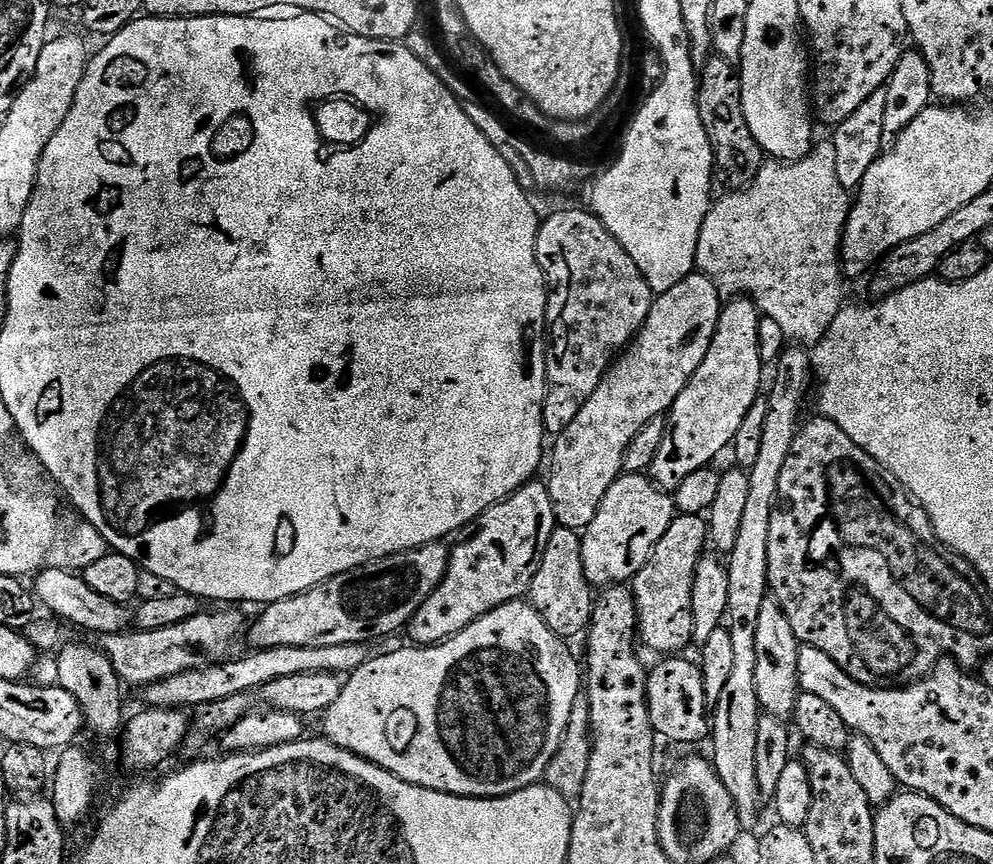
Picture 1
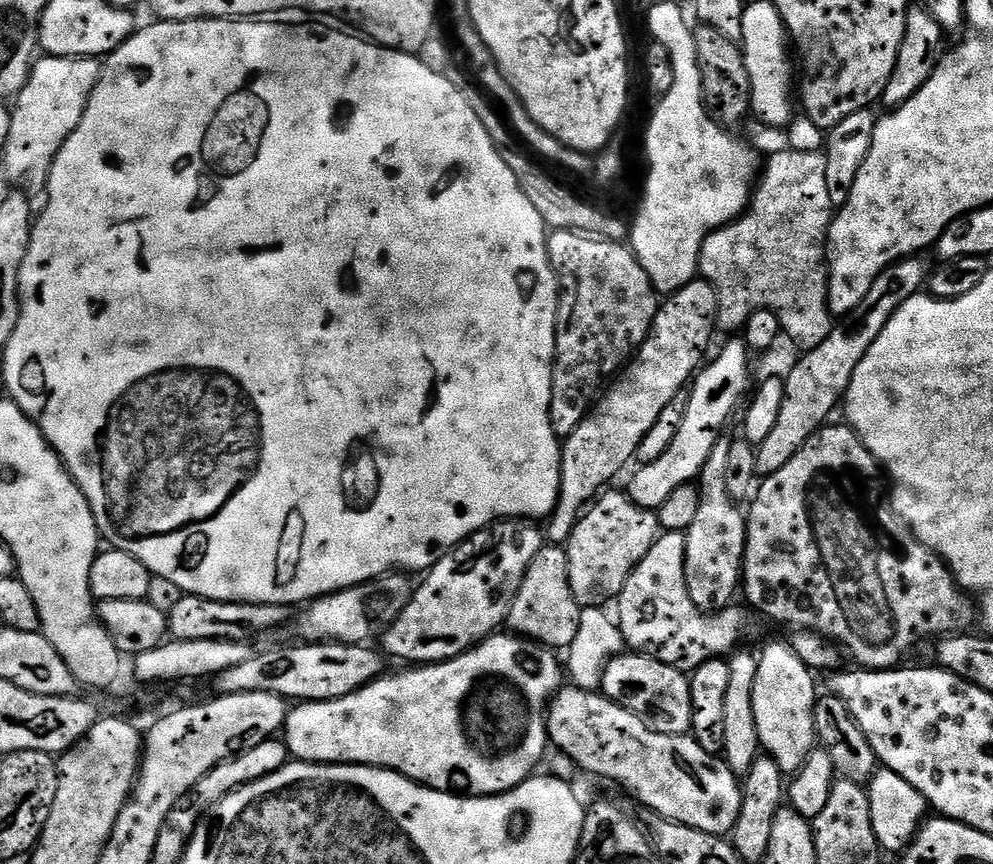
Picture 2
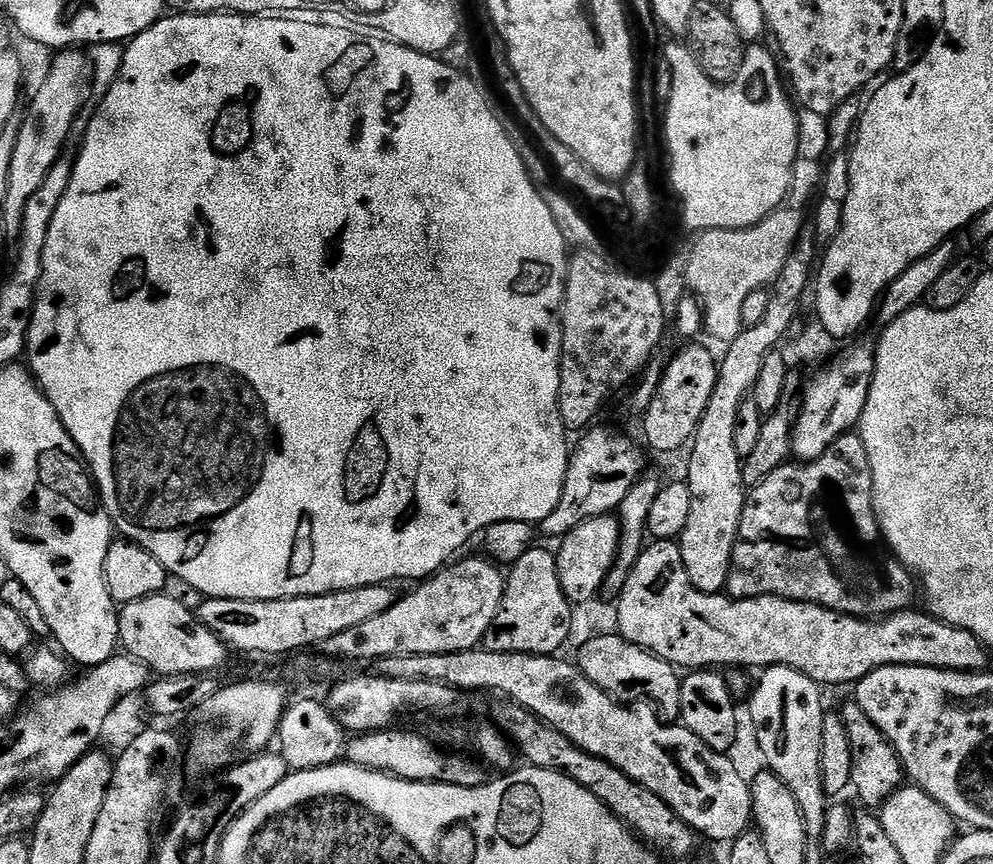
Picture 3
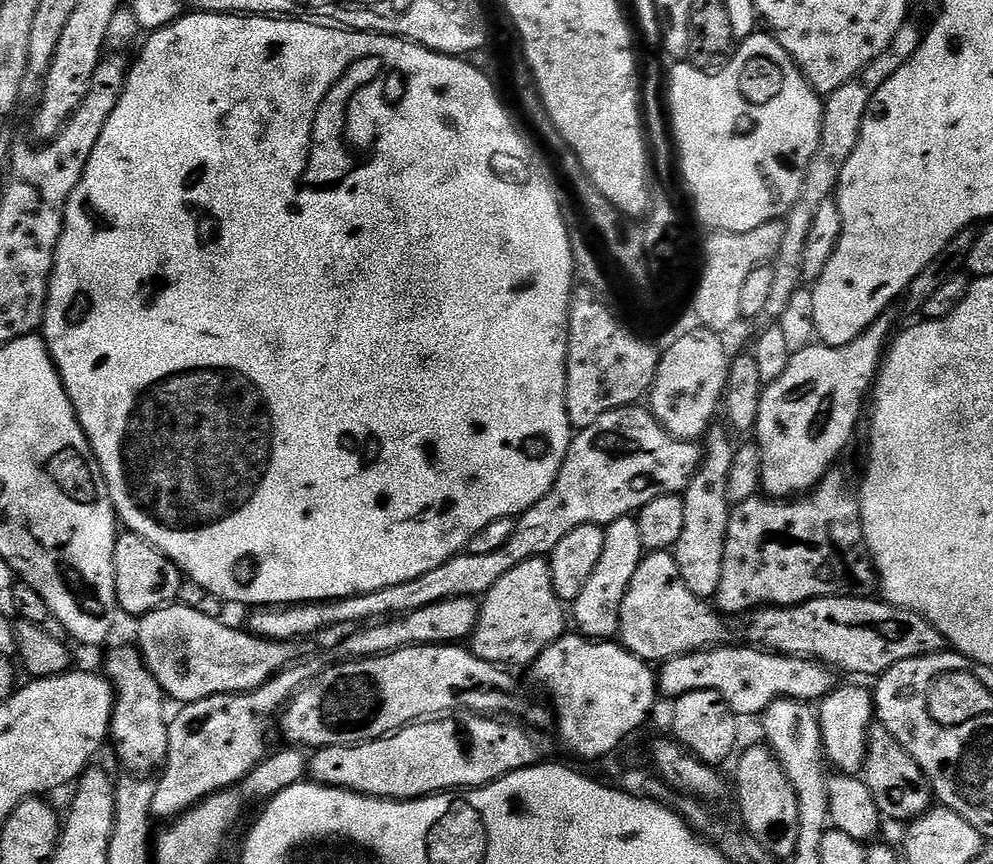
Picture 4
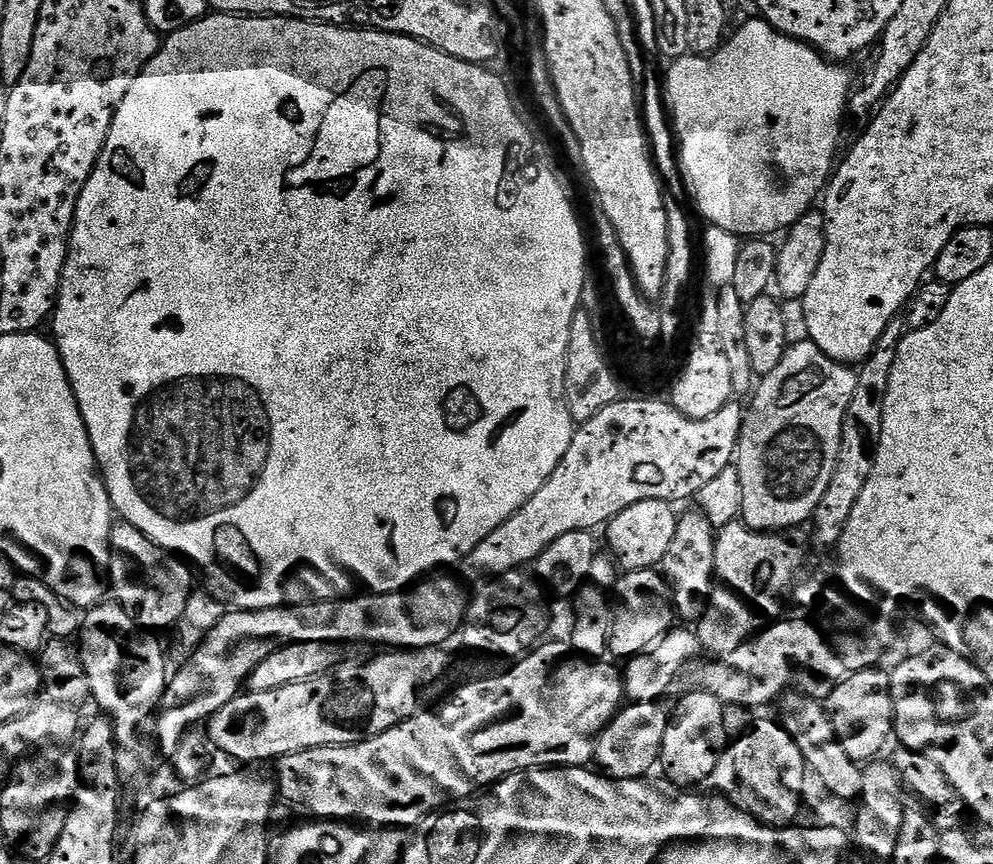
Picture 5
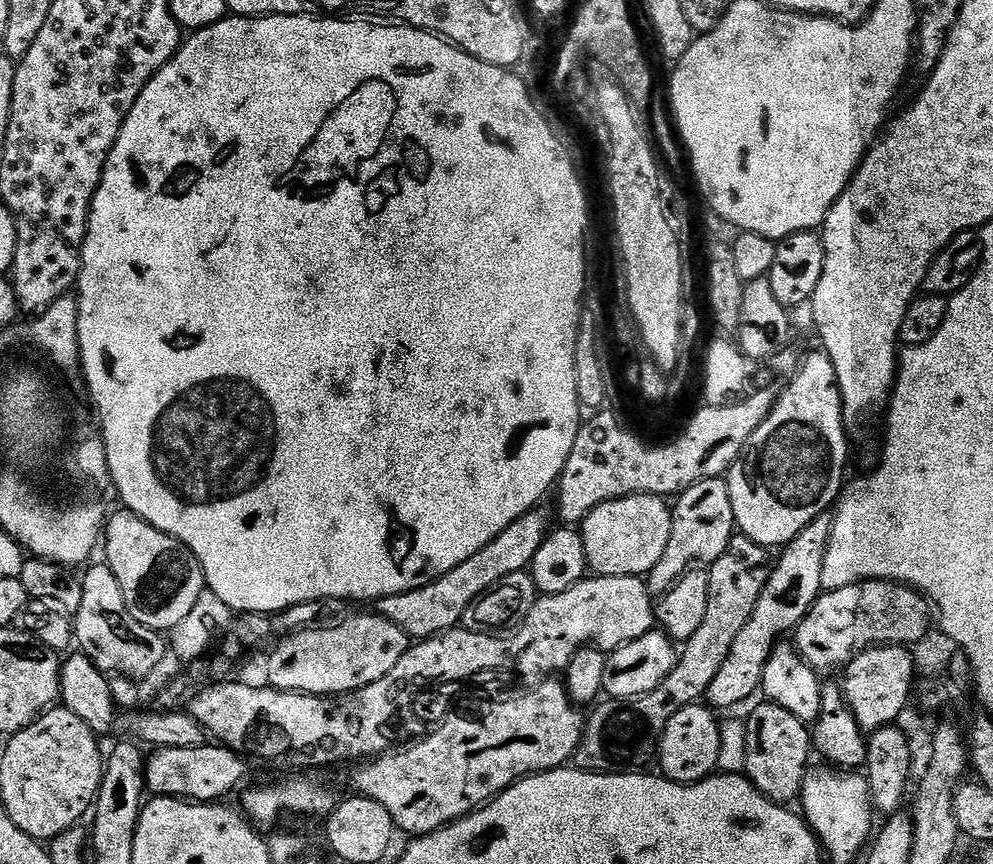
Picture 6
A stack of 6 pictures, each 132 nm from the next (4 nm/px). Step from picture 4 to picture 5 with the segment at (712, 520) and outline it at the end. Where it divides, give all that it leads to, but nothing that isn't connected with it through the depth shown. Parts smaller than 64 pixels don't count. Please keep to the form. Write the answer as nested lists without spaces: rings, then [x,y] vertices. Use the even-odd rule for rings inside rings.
[[[692,510],[679,517],[674,530],[674,539],[664,555],[662,575],[668,583],[668,592],[672,596],[675,615],[684,622],[698,622],[706,614],[712,585],[716,583],[714,570],[714,550],[716,549],[717,529],[713,528],[703,514]]]

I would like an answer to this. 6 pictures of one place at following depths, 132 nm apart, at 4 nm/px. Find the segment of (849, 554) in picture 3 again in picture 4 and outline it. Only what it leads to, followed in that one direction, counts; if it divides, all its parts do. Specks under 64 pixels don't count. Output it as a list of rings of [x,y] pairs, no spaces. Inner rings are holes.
[[[839,470],[827,472],[819,484],[811,492],[804,493],[799,498],[769,498],[764,494],[757,494],[746,502],[735,505],[730,514],[730,526],[726,530],[726,550],[722,558],[722,582],[718,582],[718,590],[714,597],[714,604],[725,617],[731,618],[739,612],[751,613],[753,610],[765,606],[778,608],[793,608],[795,604],[805,604],[807,600],[817,600],[823,596],[863,596],[871,597],[878,588],[876,569],[872,566],[872,558],[868,554],[868,547],[864,545],[862,522],[860,521],[860,501],[857,493],[847,488],[848,476]]]

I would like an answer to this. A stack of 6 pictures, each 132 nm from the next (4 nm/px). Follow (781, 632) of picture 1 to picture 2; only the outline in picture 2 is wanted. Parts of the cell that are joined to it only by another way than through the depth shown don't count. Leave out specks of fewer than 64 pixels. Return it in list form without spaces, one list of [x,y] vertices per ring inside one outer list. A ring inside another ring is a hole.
[[[791,643],[768,644],[758,656],[758,674],[754,682],[754,722],[758,726],[761,749],[772,757],[784,774],[794,774],[806,762],[813,748],[817,747],[814,710],[818,699],[816,684],[812,681],[813,669],[806,667]]]

